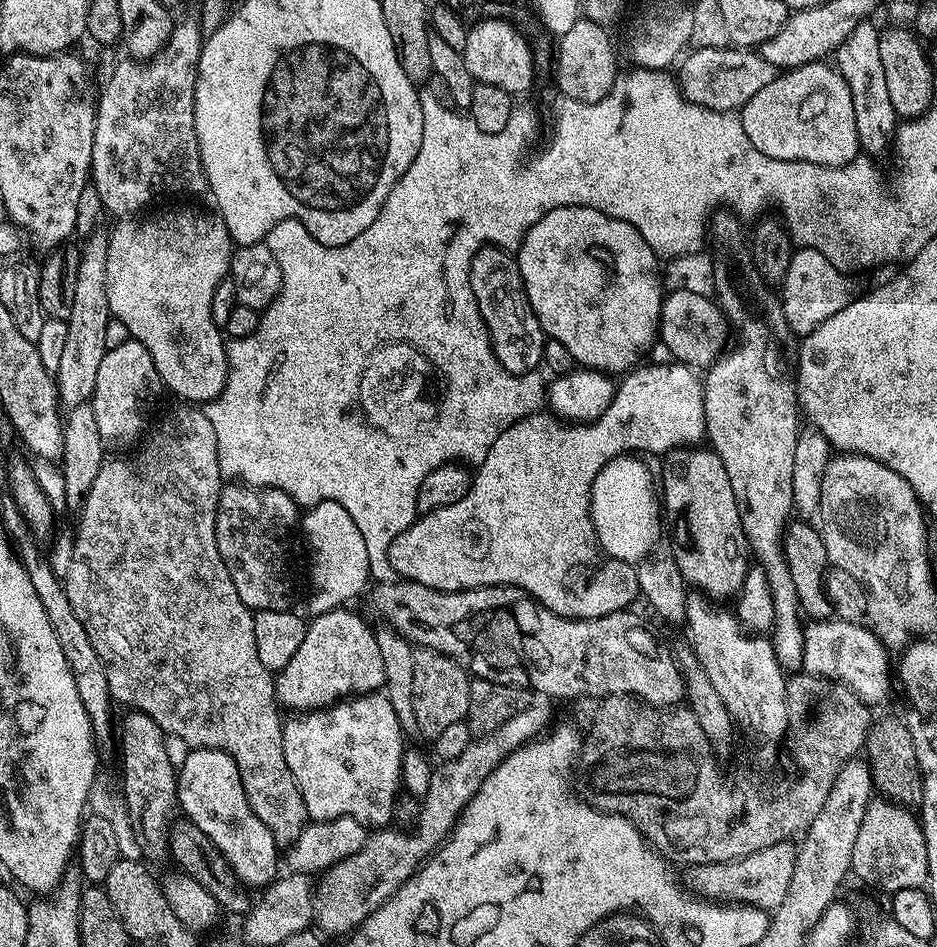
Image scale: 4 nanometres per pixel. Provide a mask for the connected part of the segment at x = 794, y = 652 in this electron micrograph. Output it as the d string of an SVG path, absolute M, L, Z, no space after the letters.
M732 351L721 355L711 368L703 373L704 386L704 431L711 451L722 458L722 466L726 466L726 474L730 474L730 490L734 490L734 498L738 502L740 525L744 531L744 539L755 563L763 568L770 584L770 594L774 604L774 627L770 633L776 657L785 669L799 669L804 663L804 628L800 605L796 603L794 578L790 578L790 570L784 557L784 533L793 515L792 507L792 474L794 472L794 446L798 435L798 397L796 384L788 384L788 380L776 380L776 376L760 376L760 368L756 368L756 360L740 360Z

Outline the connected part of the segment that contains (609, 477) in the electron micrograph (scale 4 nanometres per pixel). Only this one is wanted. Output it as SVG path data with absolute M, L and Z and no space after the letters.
M632 454L615 456L599 472L591 488L591 518L601 551L609 558L639 563L657 547L662 506L649 468Z

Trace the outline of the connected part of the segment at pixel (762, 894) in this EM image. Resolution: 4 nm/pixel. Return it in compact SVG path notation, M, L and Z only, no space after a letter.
M791 843L775 844L766 850L758 850L741 860L731 860L725 864L693 864L682 876L683 883L693 893L713 902L727 902L732 906L749 904L755 908L773 910L779 906L790 887L794 874L796 851Z

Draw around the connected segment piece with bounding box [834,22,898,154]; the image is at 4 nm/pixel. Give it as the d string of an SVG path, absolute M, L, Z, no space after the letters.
M862 22L836 47L834 67L852 91L854 102L854 122L860 139L860 147L865 153L880 152L889 147L890 137L898 124L894 106L890 106L890 93L886 91L886 70L882 70L882 53L878 50L881 29L872 22Z

